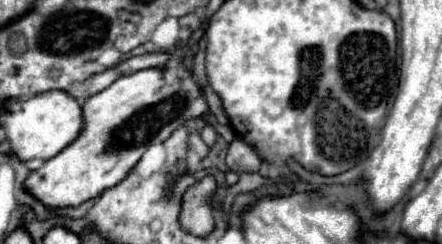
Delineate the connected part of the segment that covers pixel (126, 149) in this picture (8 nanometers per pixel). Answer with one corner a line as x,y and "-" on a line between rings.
143,69
119,77
107,89
91,95
81,109
83,129
77,139
39,169
31,171
23,183
25,191
49,209
79,207
95,199
105,189
123,181
151,145
163,143
185,121
209,113
201,87
191,75
171,83
161,69

